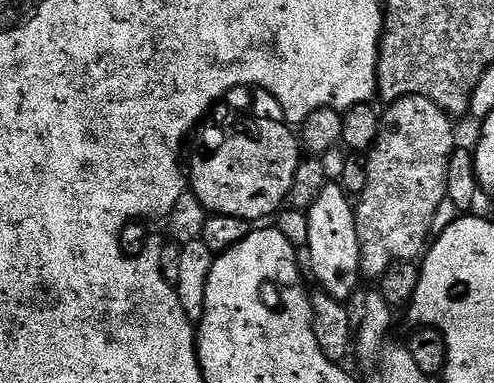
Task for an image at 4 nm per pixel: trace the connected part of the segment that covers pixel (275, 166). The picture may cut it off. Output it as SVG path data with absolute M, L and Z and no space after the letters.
M216 106L202 124L203 140L199 143L199 152L191 159L191 171L189 167L190 190L211 215L241 217L248 221L267 219L279 206L282 208L286 204L293 189L293 177L297 177L297 169L301 162L300 140L296 132L294 135L291 132L294 130L278 118L254 119L251 115L238 115L223 106Z

